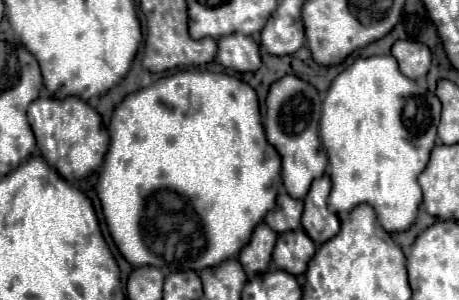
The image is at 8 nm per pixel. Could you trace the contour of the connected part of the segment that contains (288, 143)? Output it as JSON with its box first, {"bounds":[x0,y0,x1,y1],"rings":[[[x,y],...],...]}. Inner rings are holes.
{"bounds":[265,74,327,198],"rings":[[[293,74],[283,76],[281,80],[273,82],[269,86],[267,98],[265,98],[265,132],[267,140],[275,144],[277,152],[281,154],[283,166],[283,186],[287,192],[295,198],[303,198],[309,192],[309,186],[315,178],[325,174],[327,168],[327,154],[319,140],[319,116],[321,116],[321,96],[317,88]]]}

